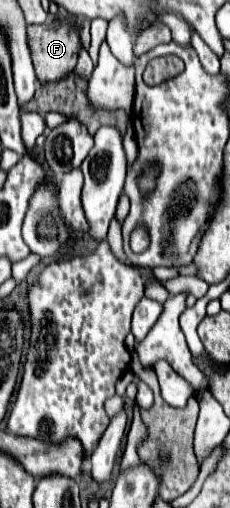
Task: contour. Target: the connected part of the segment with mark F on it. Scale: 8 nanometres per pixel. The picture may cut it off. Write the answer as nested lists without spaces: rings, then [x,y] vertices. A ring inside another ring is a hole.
[[[47,20],[39,26],[29,24],[27,26],[27,40],[29,40],[29,50],[31,50],[31,60],[33,60],[33,68],[37,74],[37,80],[41,84],[47,82],[59,82],[63,80],[77,64],[77,52],[81,48],[81,40],[77,36],[77,32],[61,20]]]

